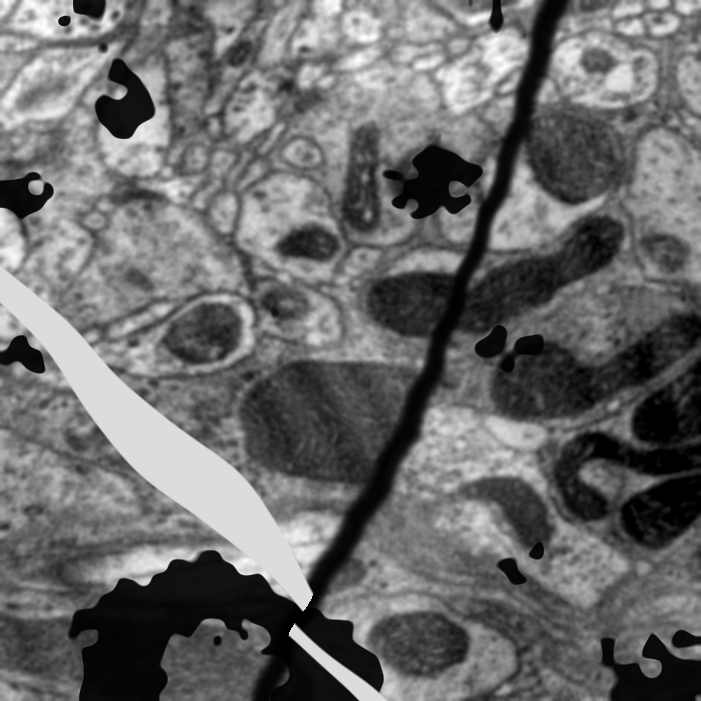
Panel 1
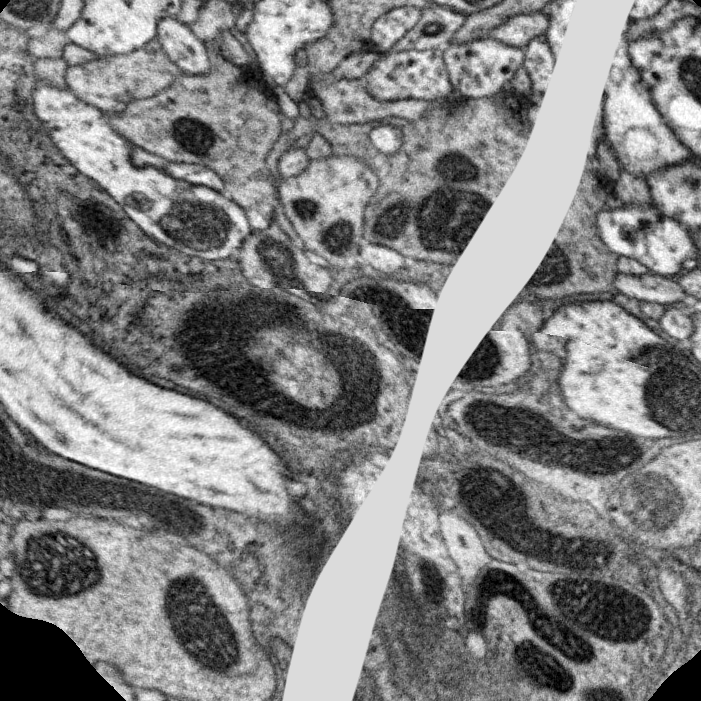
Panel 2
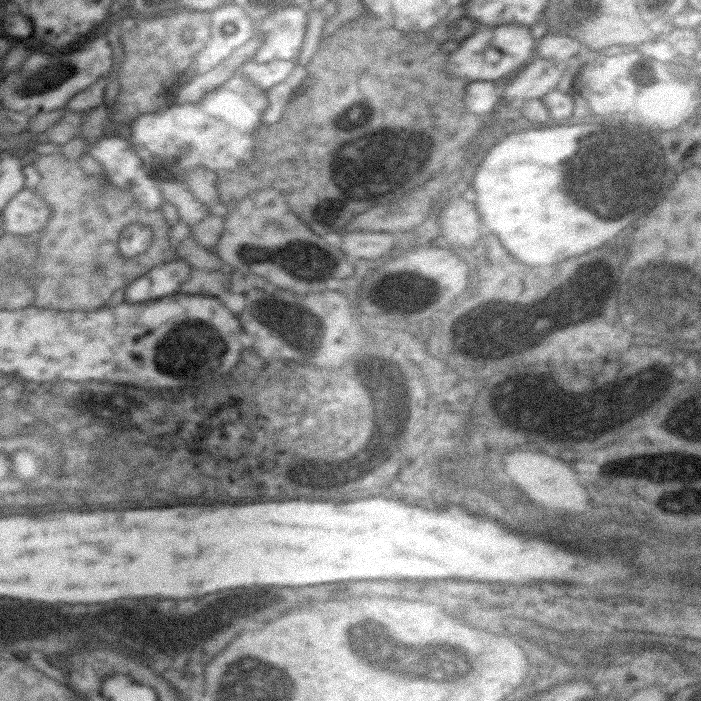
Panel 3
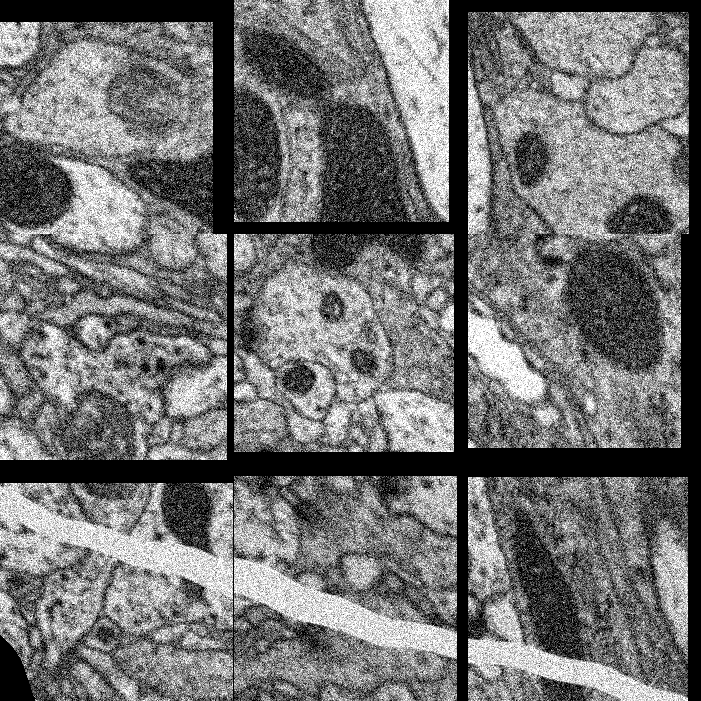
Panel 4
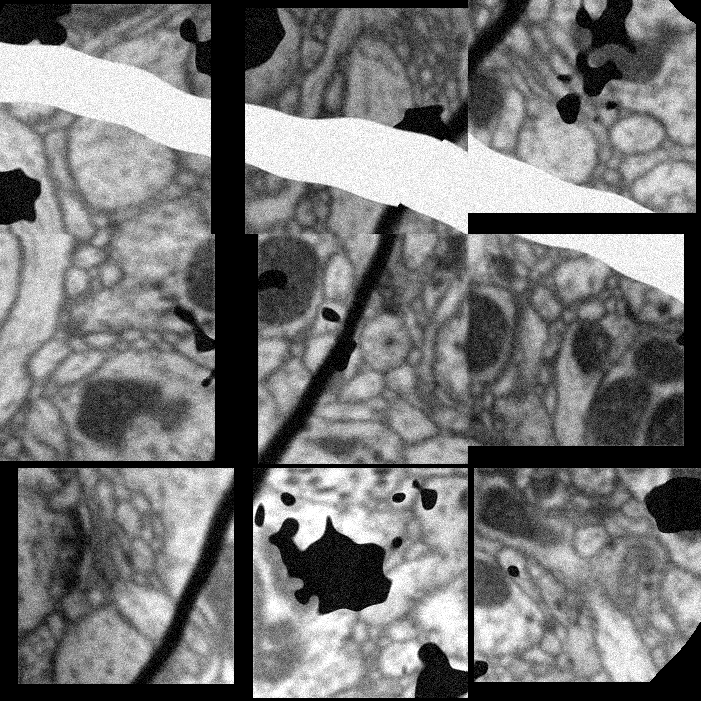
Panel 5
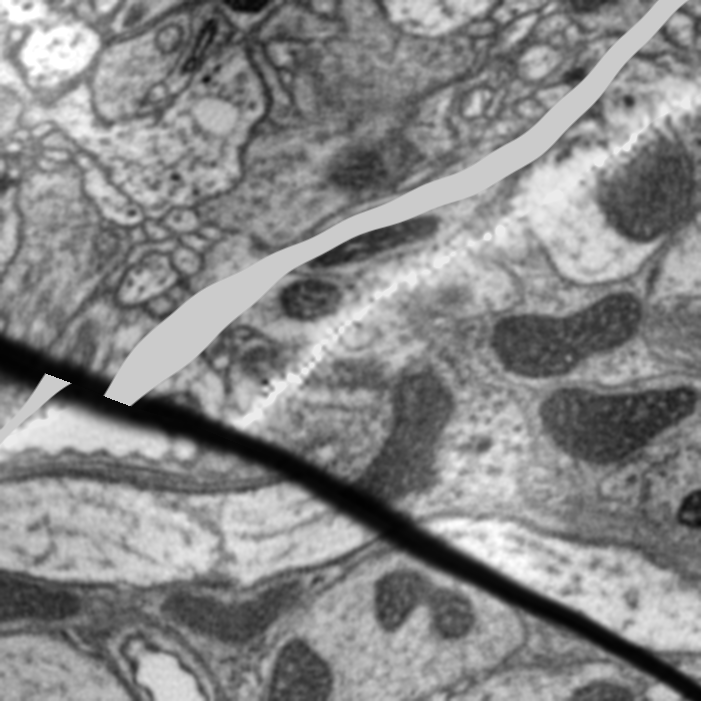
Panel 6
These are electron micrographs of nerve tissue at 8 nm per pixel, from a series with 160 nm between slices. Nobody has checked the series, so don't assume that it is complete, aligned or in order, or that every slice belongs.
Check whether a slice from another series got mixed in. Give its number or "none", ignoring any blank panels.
5

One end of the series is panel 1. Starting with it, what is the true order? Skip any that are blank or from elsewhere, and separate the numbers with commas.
1, 2, 3, 6, 4

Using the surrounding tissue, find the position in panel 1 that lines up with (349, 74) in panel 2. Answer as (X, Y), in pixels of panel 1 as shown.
(211, 128)

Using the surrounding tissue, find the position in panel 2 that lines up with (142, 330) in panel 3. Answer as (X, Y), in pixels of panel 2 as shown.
(179, 200)

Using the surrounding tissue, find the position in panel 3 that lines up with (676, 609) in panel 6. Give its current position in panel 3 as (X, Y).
(672, 571)

